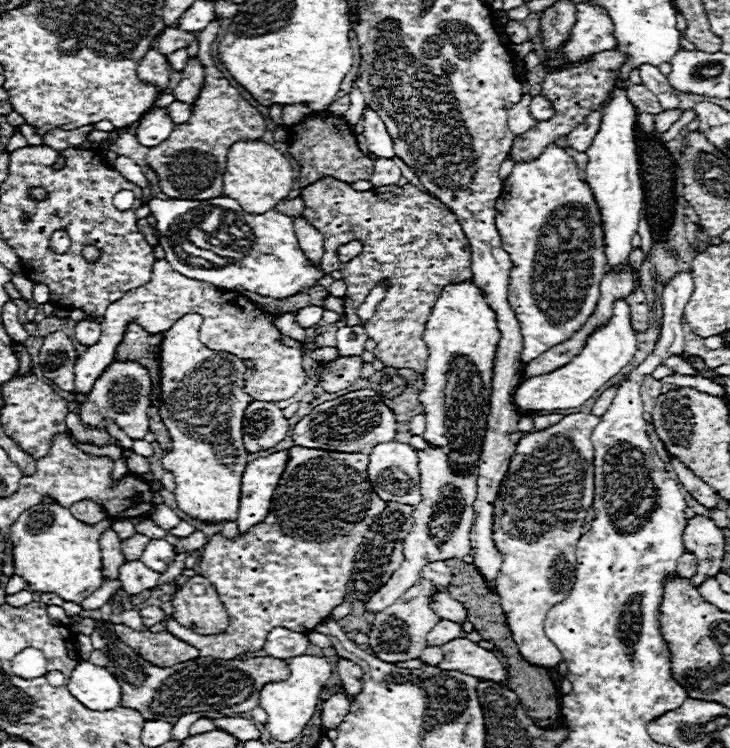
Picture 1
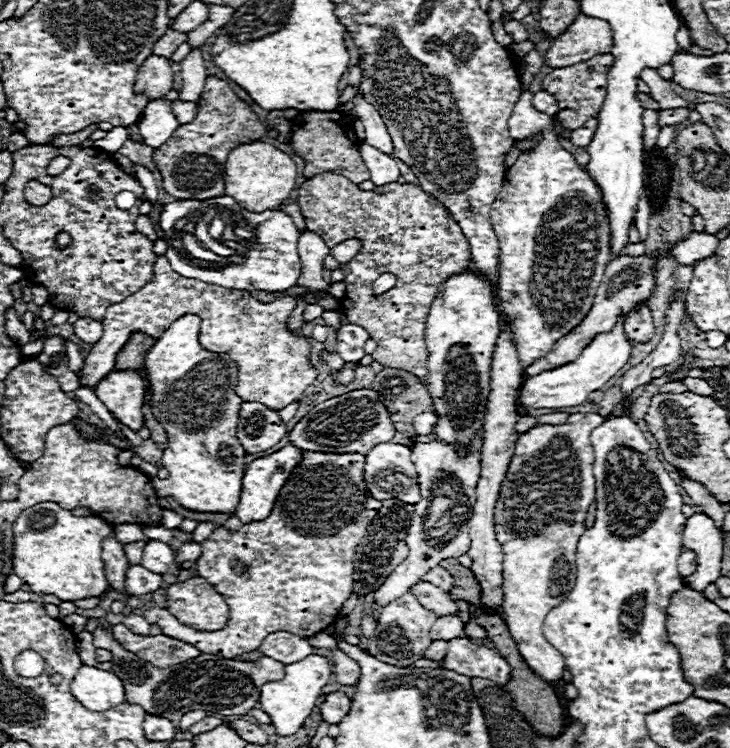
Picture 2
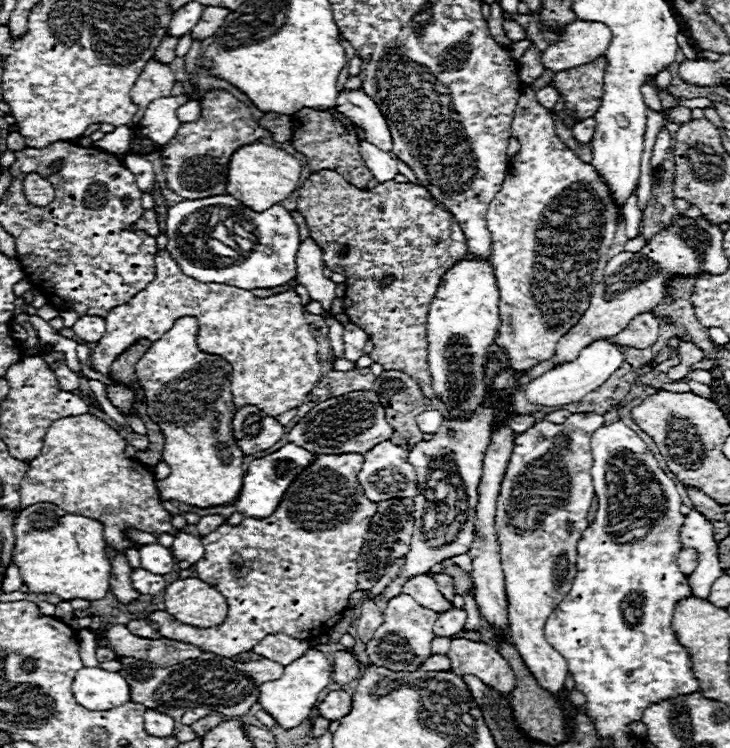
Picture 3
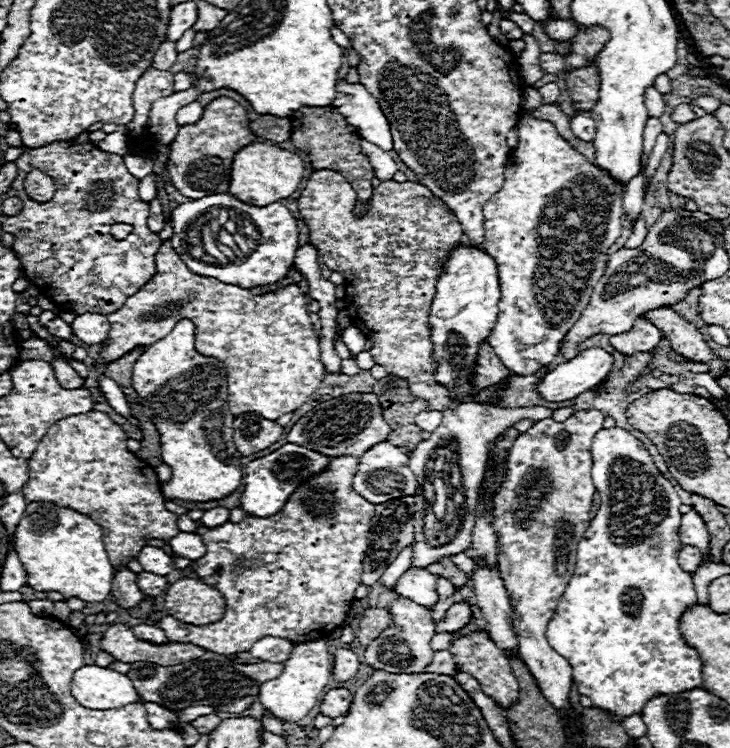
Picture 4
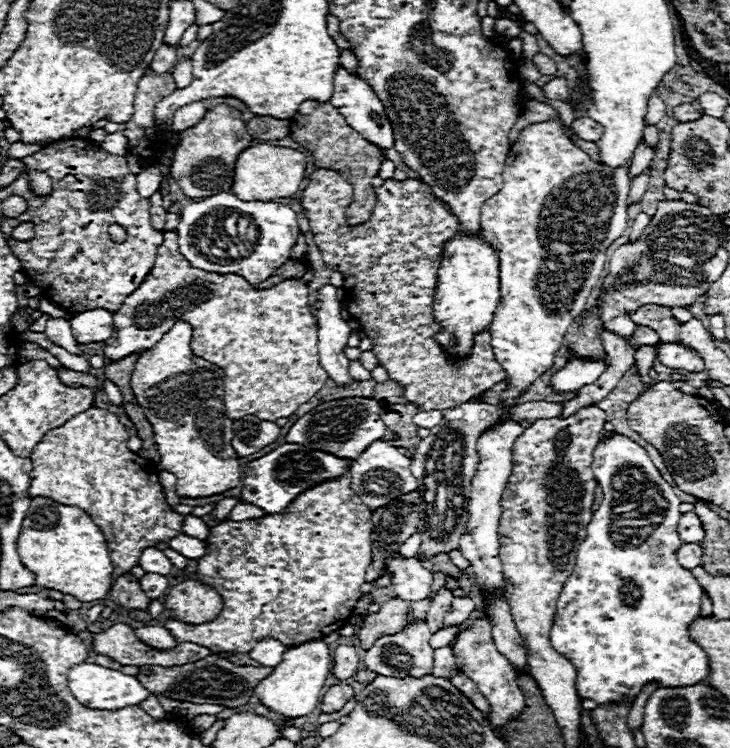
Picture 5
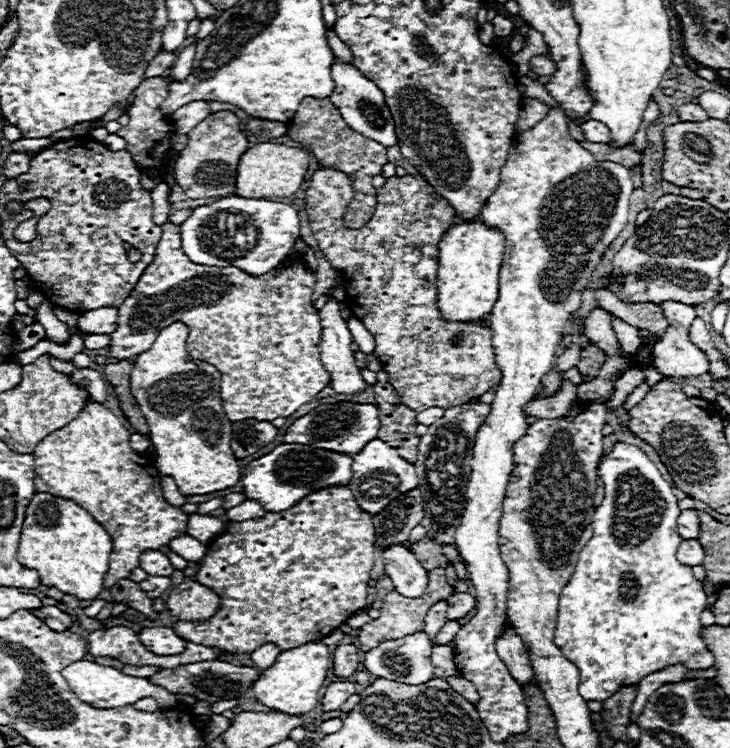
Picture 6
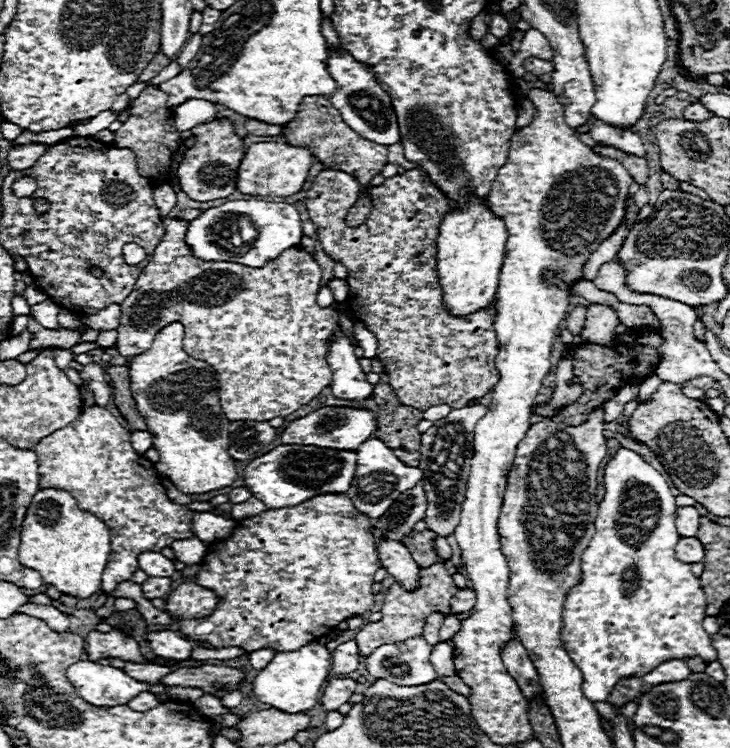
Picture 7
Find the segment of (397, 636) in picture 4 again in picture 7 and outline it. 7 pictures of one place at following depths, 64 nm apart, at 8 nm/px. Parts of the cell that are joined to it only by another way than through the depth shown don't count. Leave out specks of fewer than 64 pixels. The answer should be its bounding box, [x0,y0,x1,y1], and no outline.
[366,636,438,684]

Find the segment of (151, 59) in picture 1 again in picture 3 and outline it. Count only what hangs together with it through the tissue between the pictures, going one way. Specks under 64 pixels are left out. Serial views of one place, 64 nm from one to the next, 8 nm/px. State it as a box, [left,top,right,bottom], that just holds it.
[130,60,174,126]

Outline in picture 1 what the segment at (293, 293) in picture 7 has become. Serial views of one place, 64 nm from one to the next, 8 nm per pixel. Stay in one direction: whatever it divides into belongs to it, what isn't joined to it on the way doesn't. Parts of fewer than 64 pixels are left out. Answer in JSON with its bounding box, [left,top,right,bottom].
[74,260,308,402]

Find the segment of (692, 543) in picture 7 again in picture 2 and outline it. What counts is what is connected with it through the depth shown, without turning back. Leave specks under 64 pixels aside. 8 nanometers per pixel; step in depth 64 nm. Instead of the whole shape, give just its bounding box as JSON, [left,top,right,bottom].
[678,550,696,576]

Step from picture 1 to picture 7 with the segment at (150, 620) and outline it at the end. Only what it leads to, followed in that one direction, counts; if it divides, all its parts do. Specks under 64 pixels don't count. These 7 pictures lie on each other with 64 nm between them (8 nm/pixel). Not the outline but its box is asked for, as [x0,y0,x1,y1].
[180,494,378,654]

